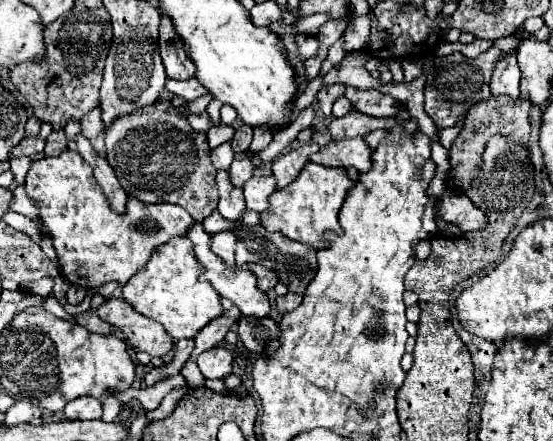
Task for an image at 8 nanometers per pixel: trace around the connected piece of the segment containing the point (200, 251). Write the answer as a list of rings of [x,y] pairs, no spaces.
[[[194,223],[194,225],[188,229],[186,235],[188,235],[188,239],[194,243],[194,255],[196,255],[196,259],[200,261],[200,265],[204,267],[204,273],[200,275],[202,281],[212,283],[212,287],[218,291],[218,295],[230,299],[230,301],[242,311],[242,315],[248,315],[248,317],[266,317],[266,315],[270,315],[270,303],[268,303],[266,295],[256,287],[256,275],[254,275],[248,267],[228,267],[224,261],[220,261],[220,257],[216,257],[216,255],[208,249],[210,235],[204,231],[202,223]]]

